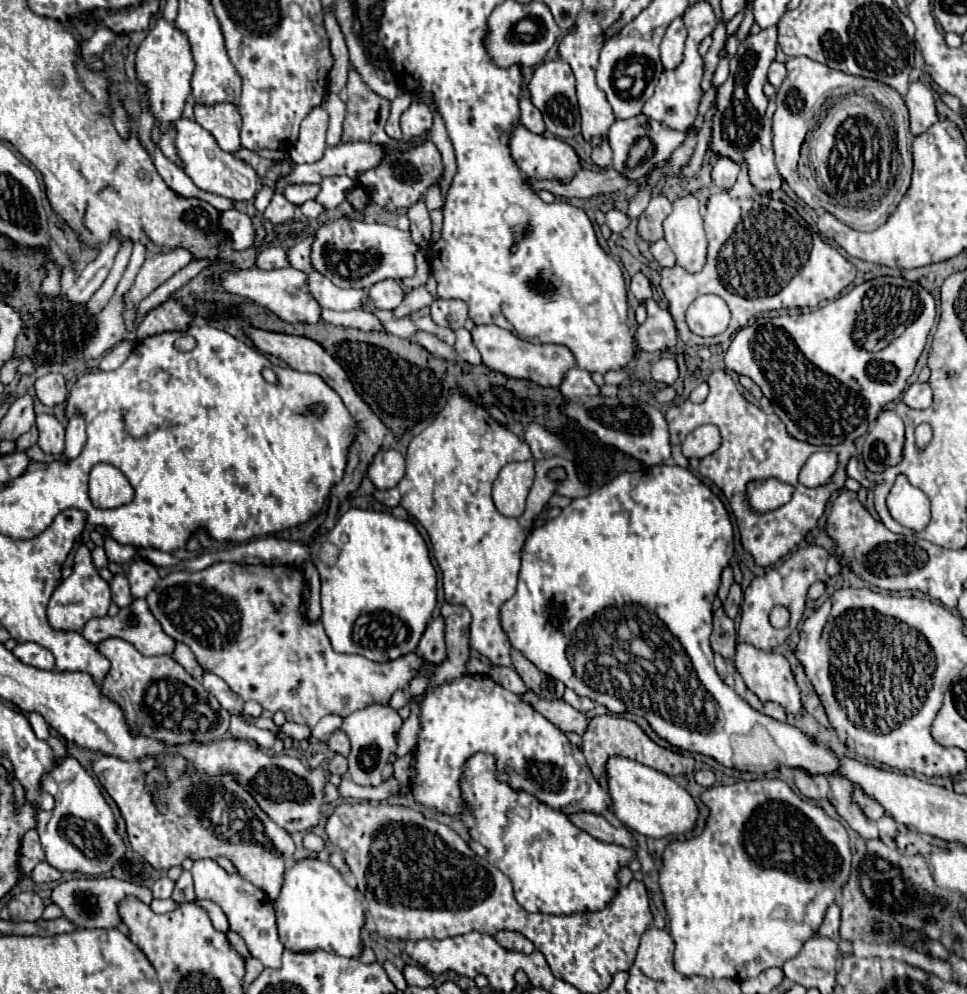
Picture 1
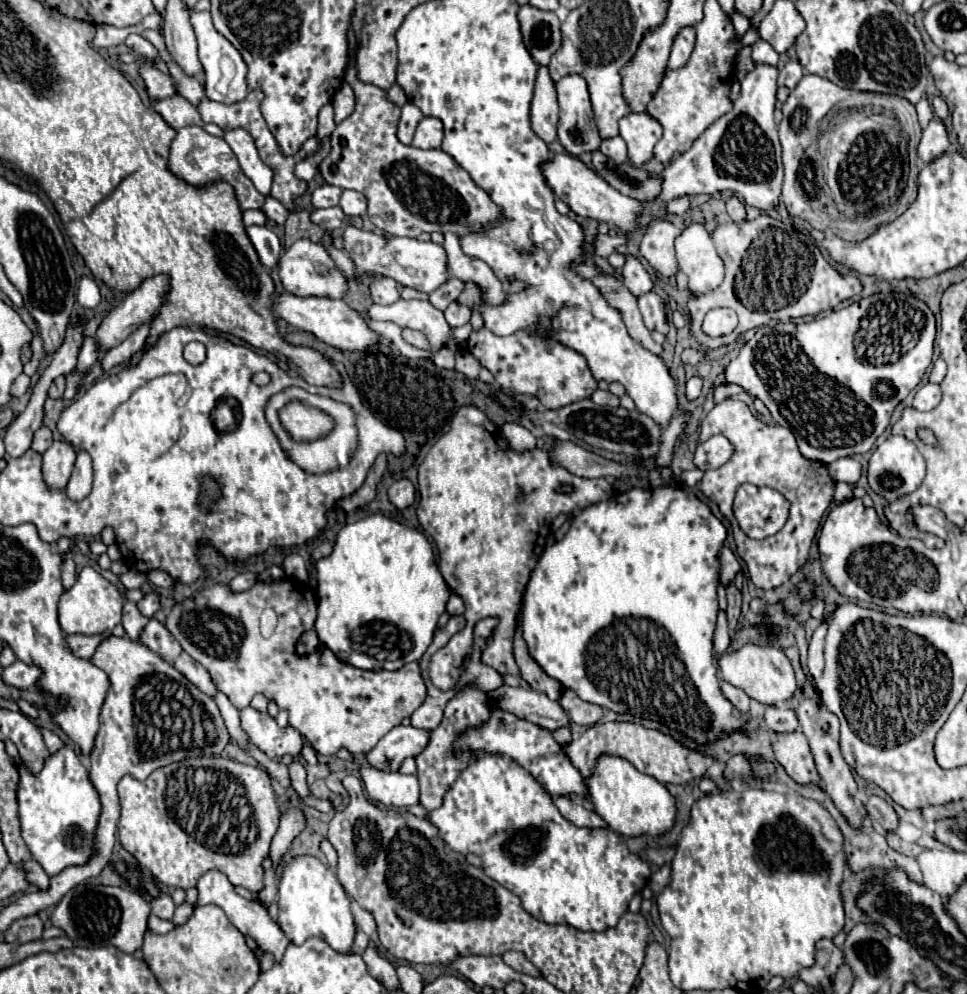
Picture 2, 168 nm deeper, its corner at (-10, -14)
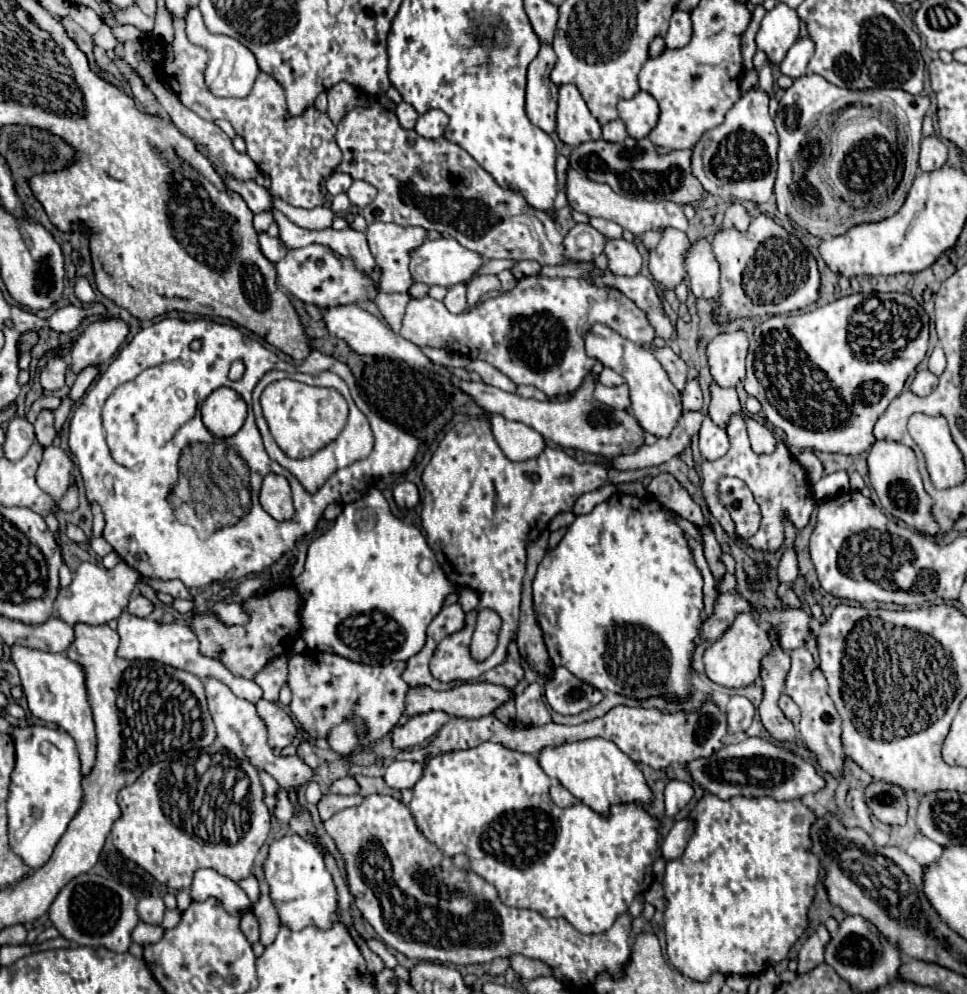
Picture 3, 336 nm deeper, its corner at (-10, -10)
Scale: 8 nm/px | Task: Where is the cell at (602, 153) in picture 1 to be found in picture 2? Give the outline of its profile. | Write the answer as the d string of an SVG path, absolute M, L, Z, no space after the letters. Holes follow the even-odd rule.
M616 135L612 139L602 139L600 151L604 155L608 155L610 159L614 159L616 163L622 163L626 159L626 143L624 143L624 139L620 139L620 135Z

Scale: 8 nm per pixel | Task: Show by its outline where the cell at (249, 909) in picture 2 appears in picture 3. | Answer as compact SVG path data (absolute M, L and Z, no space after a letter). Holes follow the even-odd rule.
M198 869L194 873L190 895L194 901L206 901L208 897L216 897L230 915L236 915L238 911L248 913L252 909L246 893L232 879L220 875L214 869Z

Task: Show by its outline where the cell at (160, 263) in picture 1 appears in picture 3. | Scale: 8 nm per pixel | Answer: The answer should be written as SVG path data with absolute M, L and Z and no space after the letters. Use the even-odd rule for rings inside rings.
M106 317L90 323L70 351L72 369L80 373L88 365L104 365L130 333L130 325L120 317Z

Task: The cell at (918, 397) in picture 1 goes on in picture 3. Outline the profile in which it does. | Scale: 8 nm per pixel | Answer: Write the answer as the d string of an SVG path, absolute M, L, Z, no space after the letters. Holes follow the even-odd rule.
M918 371L916 379L914 379L912 385L910 385L912 393L916 393L918 397L926 397L926 395L930 395L936 387L938 387L938 377L932 375L930 371Z

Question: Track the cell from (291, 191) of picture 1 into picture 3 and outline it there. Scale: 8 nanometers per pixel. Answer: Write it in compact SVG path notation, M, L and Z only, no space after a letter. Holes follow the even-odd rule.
M332 173L330 179L324 183L324 189L328 195L338 195L348 191L348 187L352 185L352 179L348 175L340 175L340 173Z

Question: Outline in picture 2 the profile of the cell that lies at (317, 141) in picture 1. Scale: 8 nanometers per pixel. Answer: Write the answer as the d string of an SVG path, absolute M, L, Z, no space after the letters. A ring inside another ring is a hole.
M326 103L322 109L320 109L320 115L318 115L318 139L322 141L324 137L328 137L332 131L334 131L336 123L334 123L334 109L330 103Z

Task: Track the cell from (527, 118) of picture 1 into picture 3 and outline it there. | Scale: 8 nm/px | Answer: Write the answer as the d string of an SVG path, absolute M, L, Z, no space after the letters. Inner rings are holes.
M542 45L538 57L528 67L528 87L526 87L526 113L530 121L546 133L556 131L556 111L558 107L558 85L550 81L556 55L550 45Z

